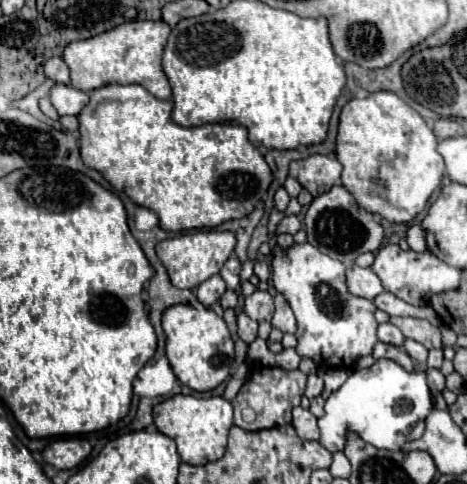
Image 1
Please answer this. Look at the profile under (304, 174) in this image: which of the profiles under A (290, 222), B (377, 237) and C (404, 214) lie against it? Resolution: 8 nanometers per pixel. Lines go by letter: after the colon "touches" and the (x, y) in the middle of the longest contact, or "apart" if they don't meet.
A: apart
B: touches (328, 190)
C: touches (341, 168)

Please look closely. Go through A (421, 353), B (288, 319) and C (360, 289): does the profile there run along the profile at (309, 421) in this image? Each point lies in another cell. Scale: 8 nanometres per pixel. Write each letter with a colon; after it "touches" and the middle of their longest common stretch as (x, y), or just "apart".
A: apart
B: apart
C: apart

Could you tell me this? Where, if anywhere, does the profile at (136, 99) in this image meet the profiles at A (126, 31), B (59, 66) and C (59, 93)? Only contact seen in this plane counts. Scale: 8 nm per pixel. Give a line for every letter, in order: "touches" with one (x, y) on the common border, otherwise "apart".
A: touches (135, 84)
B: apart
C: touches (85, 105)

